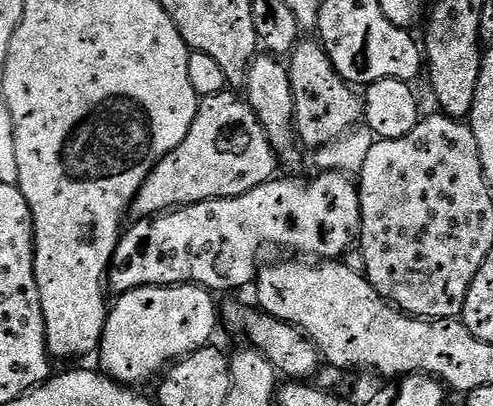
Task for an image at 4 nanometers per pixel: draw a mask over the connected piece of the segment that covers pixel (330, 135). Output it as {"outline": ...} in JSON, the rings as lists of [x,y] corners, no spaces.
{"outline":[[[299,42],[298,46],[294,48],[293,55],[289,56],[288,66],[292,81],[292,97],[294,98],[294,125],[298,132],[298,138],[303,148],[317,149],[326,143],[336,141],[342,135],[353,132],[363,122],[364,99],[359,92],[358,95],[354,92],[357,90],[351,84],[340,77],[340,73],[336,73],[330,55],[322,47],[321,42],[313,42]]]}

